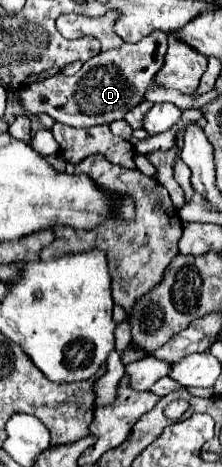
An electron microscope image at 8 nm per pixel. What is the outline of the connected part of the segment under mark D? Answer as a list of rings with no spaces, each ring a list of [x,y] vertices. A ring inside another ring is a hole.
[[[150,33],[150,37],[144,37],[138,43],[124,43],[120,47],[100,51],[98,55],[88,59],[84,63],[84,67],[76,75],[72,75],[72,77],[66,77],[66,75],[58,73],[54,77],[40,79],[40,81],[34,81],[34,83],[28,83],[26,87],[22,87],[22,91],[20,91],[20,105],[22,105],[22,109],[24,109],[24,113],[28,117],[46,113],[46,115],[54,117],[58,123],[64,123],[64,125],[70,125],[70,127],[110,125],[112,121],[122,119],[128,109],[132,109],[134,105],[144,101],[142,95],[144,95],[144,91],[150,85],[154,85],[154,75],[162,67],[166,49],[168,49],[168,35],[166,33]]]

